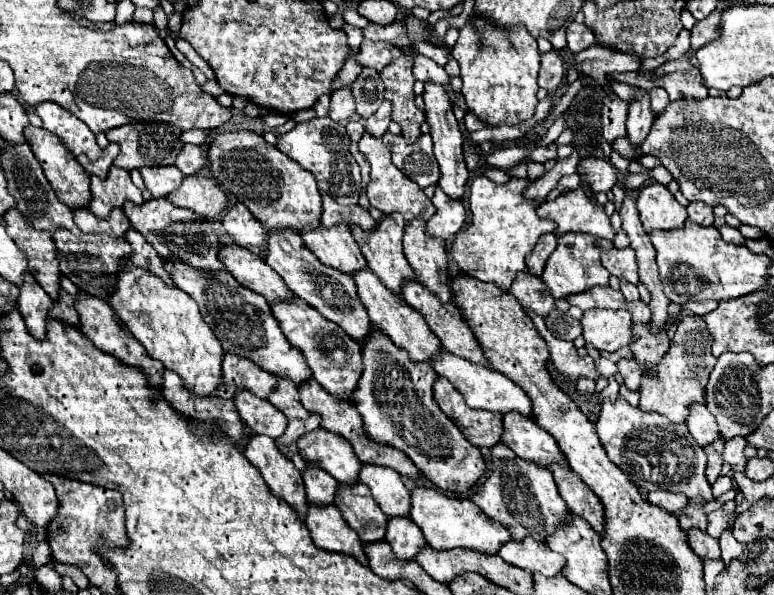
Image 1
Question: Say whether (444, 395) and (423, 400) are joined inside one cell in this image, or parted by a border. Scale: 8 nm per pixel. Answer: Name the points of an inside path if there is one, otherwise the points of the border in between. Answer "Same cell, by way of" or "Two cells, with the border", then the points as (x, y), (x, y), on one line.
Two cells, with the border (438, 376), (432, 388), (433, 397), (437, 405), (459, 427), (465, 439), (468, 439), (479, 448)

